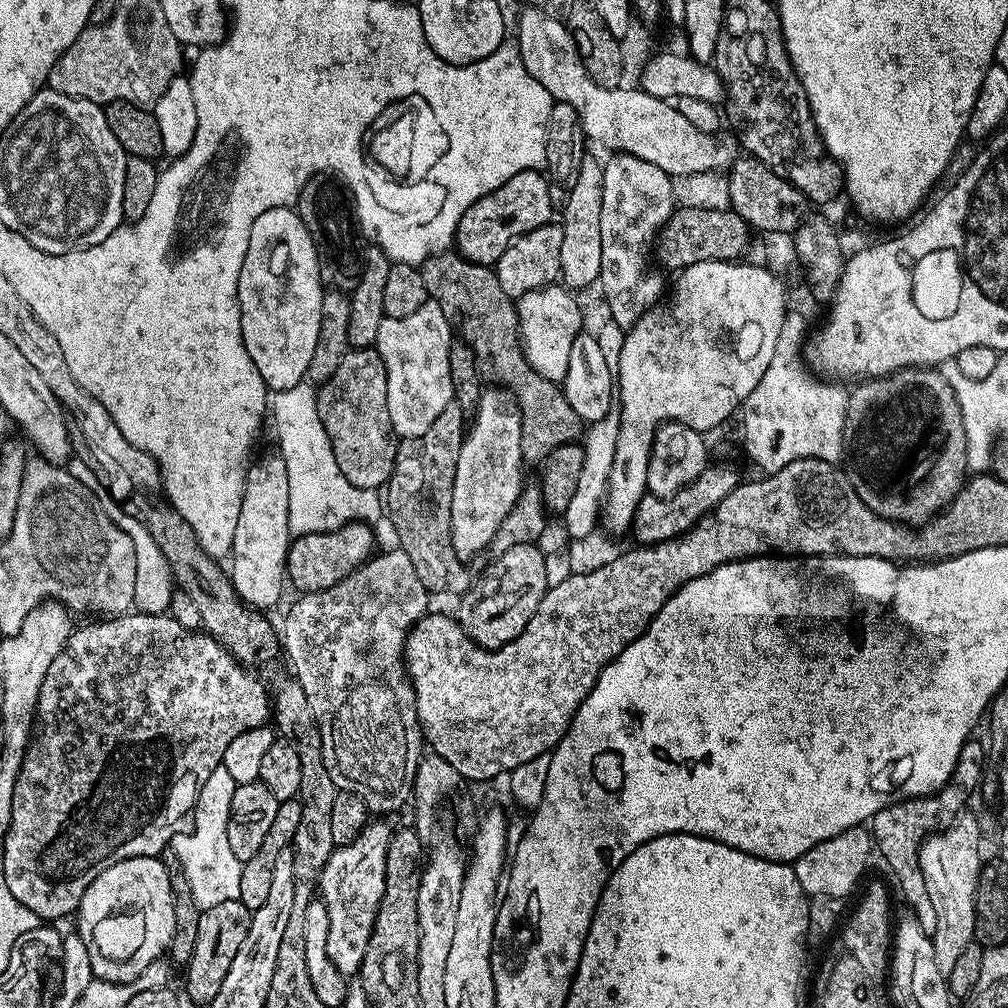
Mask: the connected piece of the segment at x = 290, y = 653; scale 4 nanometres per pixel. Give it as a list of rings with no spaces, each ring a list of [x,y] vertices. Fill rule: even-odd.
[[[392,546],[389,552],[382,552],[373,555],[372,559],[366,561],[358,570],[354,570],[349,576],[342,578],[342,582],[321,592],[306,592],[297,595],[292,609],[284,616],[284,632],[282,628],[282,652],[287,663],[288,660],[292,663],[291,675],[295,676],[296,681],[304,688],[306,702],[310,702],[310,710],[314,714],[316,725],[322,734],[322,758],[326,762],[326,770],[330,770],[330,778],[334,778],[337,789],[352,791],[362,798],[362,802],[366,804],[369,813],[372,814],[396,812],[404,803],[409,803],[412,800],[412,783],[416,780],[416,771],[422,755],[422,747],[420,748],[422,733],[416,713],[412,680],[408,677],[407,668],[404,667],[404,644],[408,641],[408,634],[414,625],[430,612],[430,608],[428,608],[430,593],[426,587],[422,586],[421,579],[418,578],[409,556],[399,546]]]

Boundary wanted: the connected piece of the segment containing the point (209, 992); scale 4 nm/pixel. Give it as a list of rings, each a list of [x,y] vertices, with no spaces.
[[[240,899],[222,902],[201,911],[198,942],[194,942],[194,954],[186,966],[188,977],[184,980],[184,988],[194,1003],[211,1005],[218,990],[222,990],[222,981],[226,979],[226,974],[230,974],[230,962],[234,962],[242,942],[246,942],[246,930],[250,930],[251,921],[252,912],[242,906]]]

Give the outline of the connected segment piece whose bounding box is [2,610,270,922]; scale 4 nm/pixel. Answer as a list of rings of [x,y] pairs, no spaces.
[[[139,610],[117,615],[115,618],[100,618],[95,622],[97,624],[73,627],[66,646],[62,646],[58,658],[50,662],[46,678],[42,678],[36,703],[38,739],[34,746],[29,747],[20,767],[14,786],[10,826],[2,841],[2,866],[6,870],[6,886],[10,886],[10,894],[14,894],[14,898],[18,898],[18,902],[22,902],[26,910],[34,910],[34,914],[42,922],[56,922],[52,920],[60,920],[68,915],[71,917],[80,907],[82,894],[86,894],[90,882],[94,882],[94,878],[98,878],[102,870],[110,870],[110,866],[126,858],[159,857],[177,835],[175,824],[195,809],[196,799],[206,778],[210,778],[215,768],[223,765],[226,746],[230,746],[230,742],[234,742],[238,734],[251,728],[265,727],[270,720],[270,692],[265,681],[255,671],[245,668],[213,636],[199,631],[187,632],[172,614],[153,614]]]

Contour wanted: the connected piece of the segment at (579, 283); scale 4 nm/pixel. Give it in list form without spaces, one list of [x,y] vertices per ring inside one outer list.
[[[592,154],[585,155],[582,166],[578,170],[578,178],[567,189],[568,197],[564,200],[564,220],[560,224],[562,230],[562,254],[560,255],[560,275],[563,287],[569,290],[588,288],[597,283],[602,270],[602,178],[603,163],[595,160]]]

